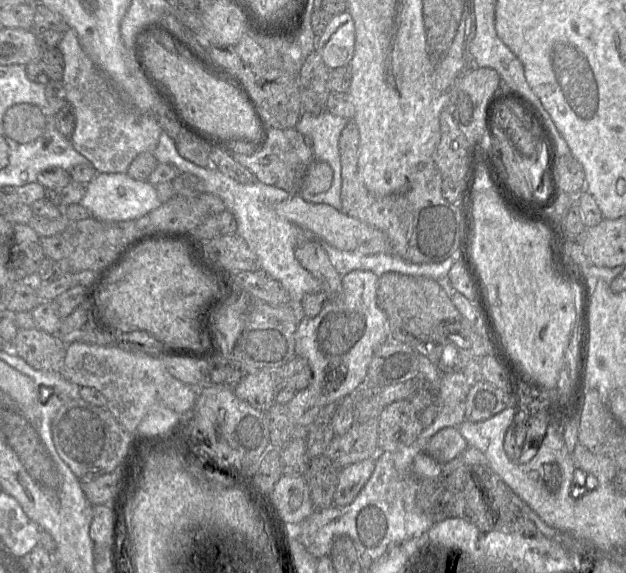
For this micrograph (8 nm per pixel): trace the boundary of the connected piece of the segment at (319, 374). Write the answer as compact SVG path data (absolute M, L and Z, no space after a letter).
M354 270L342 277L342 292L341 294L334 298L329 299L327 304L323 307L321 312L313 318L308 318L300 315L298 324L297 324L297 330L295 333L295 351L297 356L304 357L312 370L312 380L308 388L314 392L314 395L316 396L318 400L318 404L321 407L325 407L326 405L337 405L342 399L353 393L364 381L367 375L368 367L371 362L372 356L375 352L375 350L383 343L385 343L387 340L390 339L389 335L389 324L388 324L388 318L384 311L379 307L377 302L377 286L378 286L378 280L379 276L374 274L370 271L364 271L364 270Z

